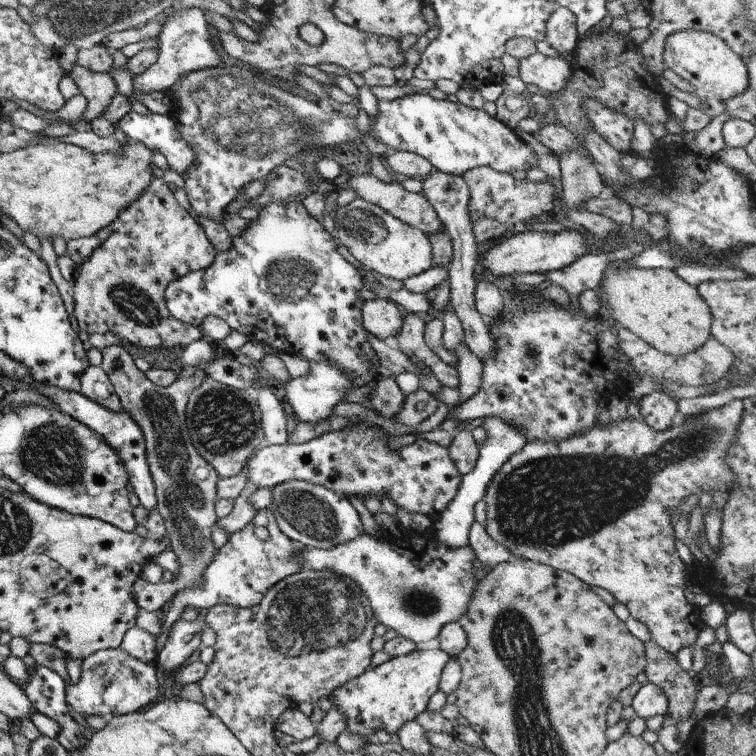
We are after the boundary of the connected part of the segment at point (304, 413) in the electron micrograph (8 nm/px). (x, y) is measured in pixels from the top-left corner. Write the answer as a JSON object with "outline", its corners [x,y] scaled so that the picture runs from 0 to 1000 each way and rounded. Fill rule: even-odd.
{"outline":[[[433,476],[406,478],[406,481],[409,481],[406,497],[382,501],[370,512],[377,517],[377,530],[385,538],[393,556],[414,563],[439,548],[440,537],[452,532],[451,529],[456,526],[456,521],[467,513],[467,509],[459,492],[454,492],[454,487],[443,487],[443,481],[435,481]]]}

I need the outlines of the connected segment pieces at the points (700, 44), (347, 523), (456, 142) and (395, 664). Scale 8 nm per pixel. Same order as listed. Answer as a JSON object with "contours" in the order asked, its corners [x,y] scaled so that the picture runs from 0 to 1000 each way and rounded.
{"contours":[[[[934,41],[889,44],[876,65],[876,83],[919,118],[917,126],[925,127],[931,135],[933,143],[926,146],[938,153],[954,152],[959,147],[960,134],[981,124],[989,114],[984,79],[978,78],[956,53]]],[[[384,635],[358,644],[354,675],[361,680],[366,698],[399,725],[433,728],[481,705],[475,681],[456,656],[402,635]]],[[[549,123],[515,135],[500,132],[499,151],[488,160],[488,180],[509,190],[515,200],[538,200],[558,206],[573,225],[591,230],[610,231],[615,225],[628,221],[647,221],[667,229],[681,225],[697,228],[710,220],[708,201],[684,181],[679,171],[647,153],[642,146],[616,142],[595,128],[578,132],[566,124]]],[[[581,856],[570,860],[549,858],[480,888],[446,909],[434,923],[440,937],[446,937],[446,942],[454,947],[456,963],[464,971],[491,979],[495,979],[493,971],[499,966],[522,971],[533,958],[549,952],[549,947],[565,937],[567,925],[579,913],[583,888],[594,870]]]]}

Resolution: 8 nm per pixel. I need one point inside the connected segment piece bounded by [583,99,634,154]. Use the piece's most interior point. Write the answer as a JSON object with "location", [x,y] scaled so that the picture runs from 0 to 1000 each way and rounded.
{"location":[815,171]}

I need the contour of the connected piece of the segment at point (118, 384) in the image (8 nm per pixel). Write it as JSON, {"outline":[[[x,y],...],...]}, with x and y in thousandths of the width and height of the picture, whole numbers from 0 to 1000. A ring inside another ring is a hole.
{"outline":[[[160,455],[142,458],[132,467],[132,485],[147,504],[160,541],[168,545],[189,574],[194,598],[192,608],[204,643],[206,673],[216,688],[224,728],[233,733],[237,746],[234,762],[224,770],[202,772],[183,763],[175,772],[175,790],[183,804],[205,810],[237,780],[263,775],[269,770],[269,754],[279,746],[286,731],[276,709],[287,690],[283,664],[287,661],[284,640],[290,630],[272,608],[259,601],[247,574],[243,550],[250,520],[271,500],[271,495],[262,485],[245,481],[229,508],[210,513],[176,483],[173,470]]]}

